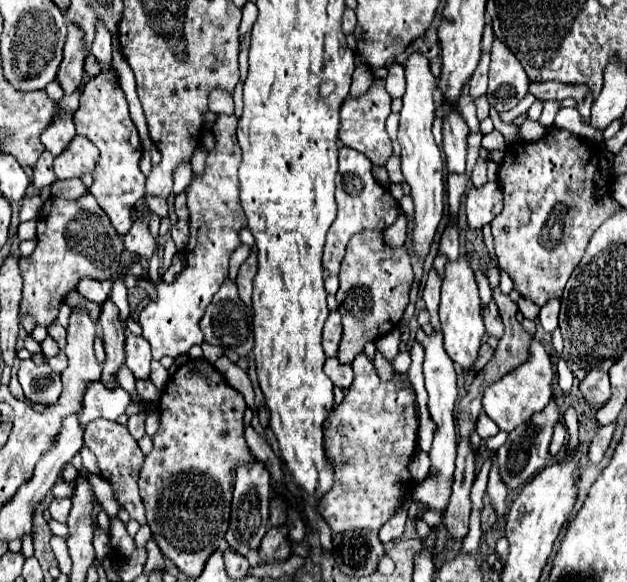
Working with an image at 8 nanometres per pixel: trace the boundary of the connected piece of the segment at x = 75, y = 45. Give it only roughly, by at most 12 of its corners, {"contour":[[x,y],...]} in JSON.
{"contour":[[68,23],[56,81],[72,95],[84,73],[84,41]]}

